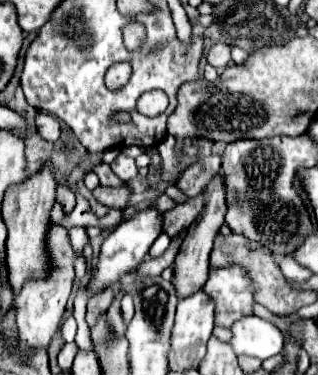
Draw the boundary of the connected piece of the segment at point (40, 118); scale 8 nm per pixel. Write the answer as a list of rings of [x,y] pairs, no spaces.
[[[37,113],[35,125],[37,125],[37,129],[39,129],[39,133],[41,133],[43,139],[47,139],[47,141],[57,141],[59,139],[61,125],[59,125],[59,121],[53,115],[49,115],[49,113]]]

